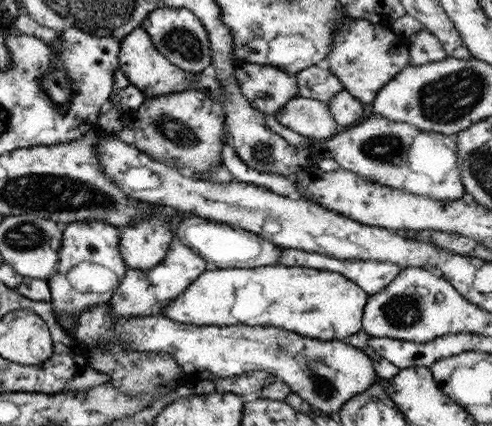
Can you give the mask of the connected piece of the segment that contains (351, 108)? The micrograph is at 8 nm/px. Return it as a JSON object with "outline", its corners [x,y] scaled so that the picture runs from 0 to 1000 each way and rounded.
{"outline":[[[701,211],[685,214],[665,249],[691,303],[726,293],[748,270],[748,251]]]}

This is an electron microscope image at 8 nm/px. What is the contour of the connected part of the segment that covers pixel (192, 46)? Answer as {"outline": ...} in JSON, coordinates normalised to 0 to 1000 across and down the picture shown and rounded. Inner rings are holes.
{"outline":[[[321,16],[295,35],[289,68],[301,80],[311,113],[366,162],[404,171],[427,153],[429,124],[421,77],[409,49],[384,21]]]}

